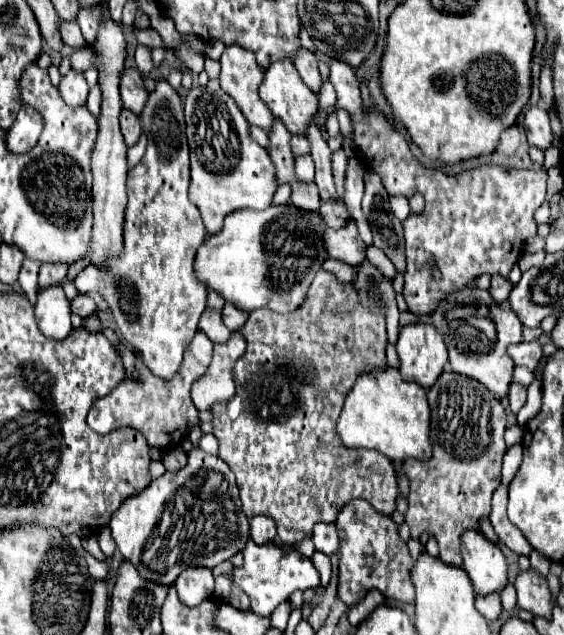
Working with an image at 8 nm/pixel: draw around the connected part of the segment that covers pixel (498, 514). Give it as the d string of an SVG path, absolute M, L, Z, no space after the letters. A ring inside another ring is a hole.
M501 485L493 493L493 505L491 505L489 521L491 521L491 525L499 537L499 543L507 545L517 555L529 555L533 551L533 547L525 539L525 535L507 519L507 487L505 485Z

